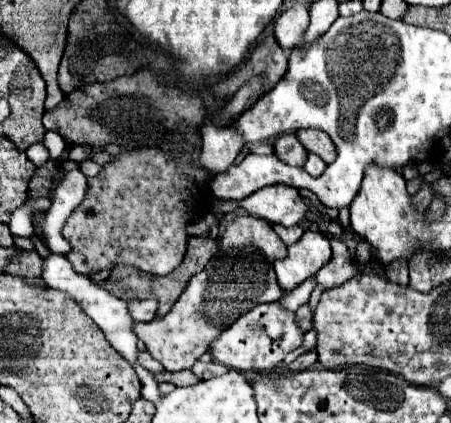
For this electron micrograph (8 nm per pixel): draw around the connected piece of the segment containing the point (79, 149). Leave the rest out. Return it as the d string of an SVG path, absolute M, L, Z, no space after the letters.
M73 146L73 148L69 148L69 152L67 152L67 158L71 160L71 162L83 162L83 160L89 160L91 158L91 148L87 146Z

